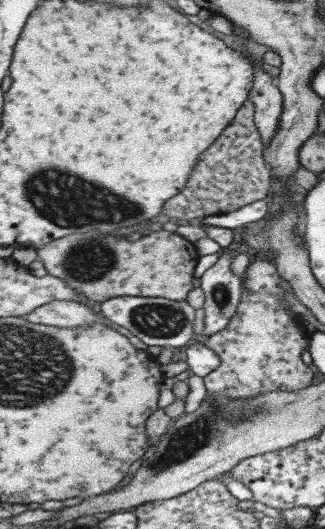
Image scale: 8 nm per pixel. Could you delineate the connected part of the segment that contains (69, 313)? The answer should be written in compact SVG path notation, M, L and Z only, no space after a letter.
M58 299L34 309L25 316L27 321L58 328L87 327L97 323L97 315L81 301Z

